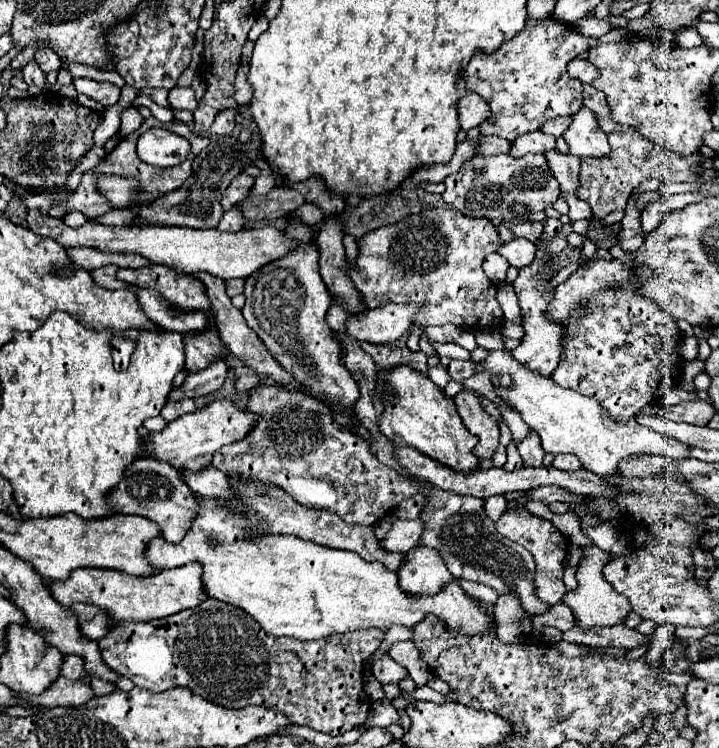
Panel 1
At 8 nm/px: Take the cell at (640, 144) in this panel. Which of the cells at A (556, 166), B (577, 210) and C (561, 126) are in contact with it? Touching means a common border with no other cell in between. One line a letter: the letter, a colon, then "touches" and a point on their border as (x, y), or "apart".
A: touches (578, 177)
B: touches (587, 203)
C: apart

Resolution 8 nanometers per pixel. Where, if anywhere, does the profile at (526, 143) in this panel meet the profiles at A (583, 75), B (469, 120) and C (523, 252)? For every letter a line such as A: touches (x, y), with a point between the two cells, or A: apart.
A: apart
B: apart
C: apart

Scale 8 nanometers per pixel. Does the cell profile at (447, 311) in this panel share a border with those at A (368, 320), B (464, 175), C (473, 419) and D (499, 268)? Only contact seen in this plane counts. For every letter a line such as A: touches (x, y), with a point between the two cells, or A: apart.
A: touches (401, 303)
B: touches (473, 217)
C: apart
D: touches (484, 269)

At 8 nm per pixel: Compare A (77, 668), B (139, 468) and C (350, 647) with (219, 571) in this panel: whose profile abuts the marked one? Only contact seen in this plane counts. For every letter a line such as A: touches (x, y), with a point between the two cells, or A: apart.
A: apart
B: touches (189, 528)
C: touches (286, 635)

